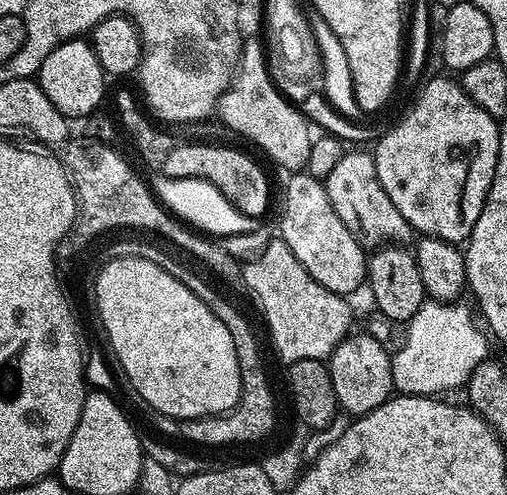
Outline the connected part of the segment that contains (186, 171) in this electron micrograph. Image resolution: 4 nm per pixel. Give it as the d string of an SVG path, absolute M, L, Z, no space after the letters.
M176 142L175 148L165 157L161 171L171 178L199 178L211 182L242 214L262 220L271 203L271 187L267 175L255 159L250 159L235 147L218 147L215 143Z

